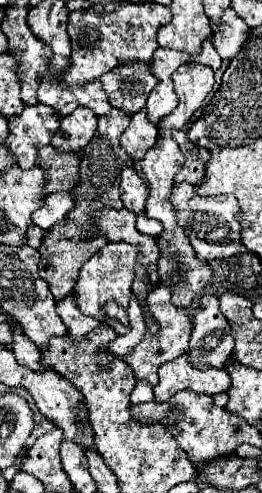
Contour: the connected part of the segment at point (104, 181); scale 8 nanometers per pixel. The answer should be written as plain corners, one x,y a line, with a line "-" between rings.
111,109
107,115
99,117
97,133
93,135
91,143
83,149
83,155
81,155
79,183
73,189
75,207
65,217
65,223
57,223
57,227
51,227
49,231
45,231
43,243
37,249
41,253
39,275
41,275
41,279
47,281
49,291
53,293
55,301
63,299
65,295
69,295
73,291
81,265
87,259
91,259
91,255
95,255
107,243
107,239
103,235
95,235
91,241
85,241
85,233
93,231
95,213
101,211
101,207
113,207
113,209
123,207
123,203
119,199
119,175
121,175
123,167
133,165
133,159
119,145
119,135
127,127
129,127
129,115
121,109

